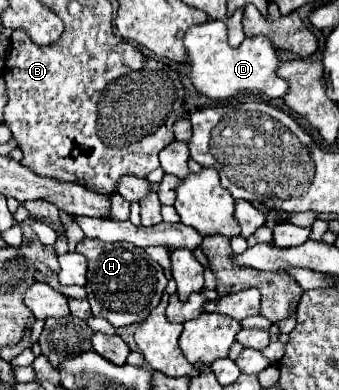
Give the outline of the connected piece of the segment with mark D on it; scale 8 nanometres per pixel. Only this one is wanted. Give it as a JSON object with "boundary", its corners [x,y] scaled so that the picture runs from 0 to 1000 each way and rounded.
{"boundary":[[[614,51],[549,82],[543,118],[555,164],[566,169],[560,205],[572,226],[614,251],[667,256],[720,231],[779,241],[791,251],[832,251],[850,236],[850,210],[814,190],[826,154],[791,97],[726,97],[702,123],[684,123],[667,103],[667,62],[655,51]]]}

